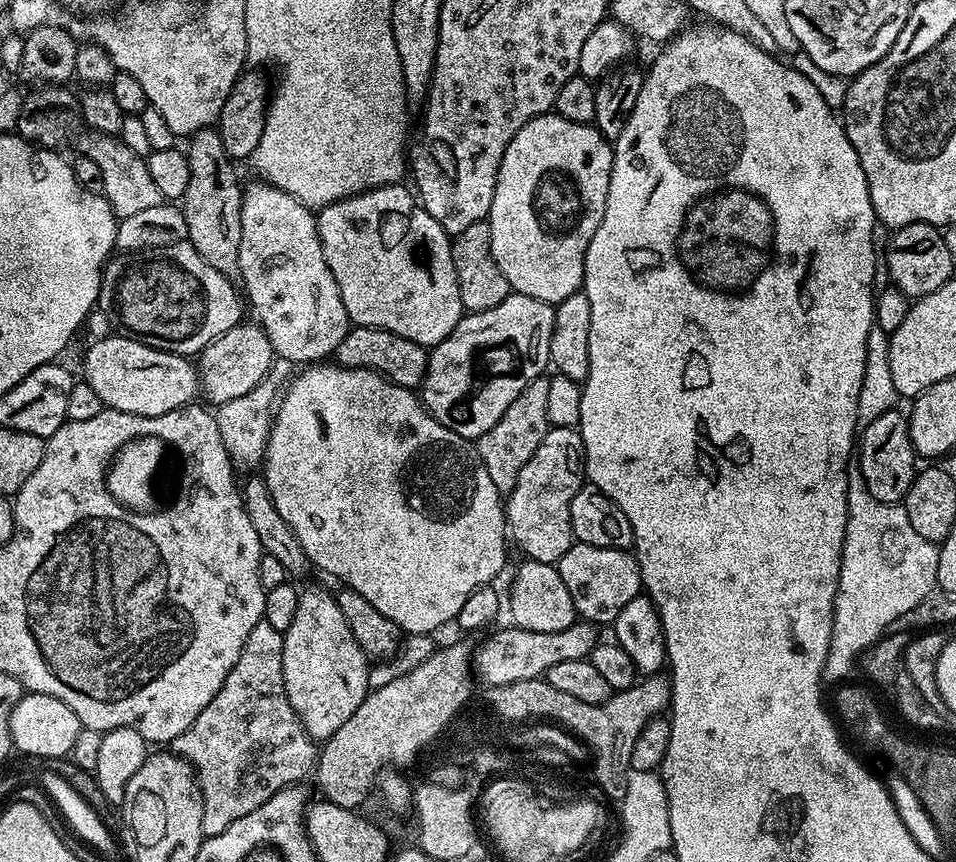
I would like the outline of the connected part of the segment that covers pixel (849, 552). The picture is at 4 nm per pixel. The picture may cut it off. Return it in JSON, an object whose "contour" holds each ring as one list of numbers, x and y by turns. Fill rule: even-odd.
{"contour":[[849,467,846,542,842,546,830,650,824,659,823,679,827,683,829,680,836,686,847,681,864,651,876,644,902,614,914,610,934,591,939,557,939,547,910,526,903,503,878,502,870,494,860,467]]}

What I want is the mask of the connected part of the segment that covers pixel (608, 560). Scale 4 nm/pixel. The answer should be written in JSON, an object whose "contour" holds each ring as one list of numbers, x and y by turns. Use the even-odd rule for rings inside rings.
{"contour":[[574,542,570,550,562,554,558,569,573,598,577,617,593,626,611,625,618,618,618,610,642,592,640,568,636,565,635,555,628,550,610,550]]}

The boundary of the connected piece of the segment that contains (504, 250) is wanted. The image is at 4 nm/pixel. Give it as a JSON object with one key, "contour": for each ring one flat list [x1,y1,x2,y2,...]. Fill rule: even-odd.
{"contour":[[555,114,535,116,514,134,510,146,506,146,494,186,494,202,490,202,486,217,494,262,498,262,498,270,502,270,512,292,555,306,583,289,586,250,602,214,606,214,613,151,613,145,592,124,570,122]]}

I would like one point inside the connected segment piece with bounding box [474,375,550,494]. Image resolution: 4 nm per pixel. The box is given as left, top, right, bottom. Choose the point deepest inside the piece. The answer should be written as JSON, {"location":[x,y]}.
{"location":[510,443]}

